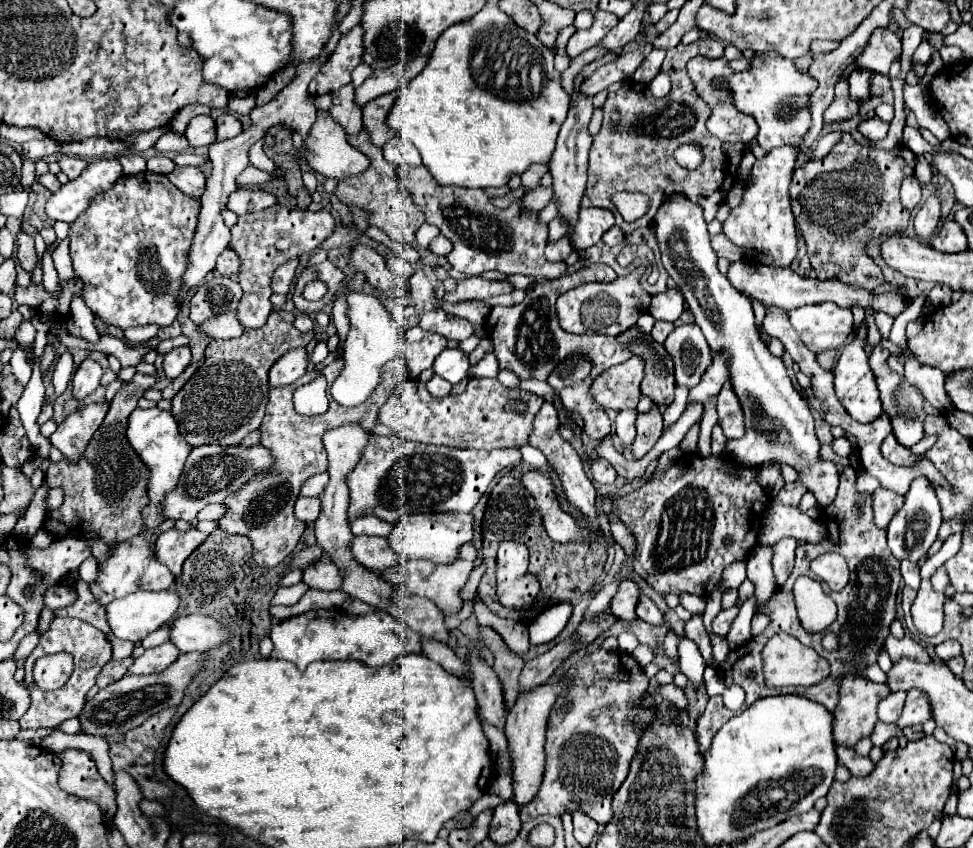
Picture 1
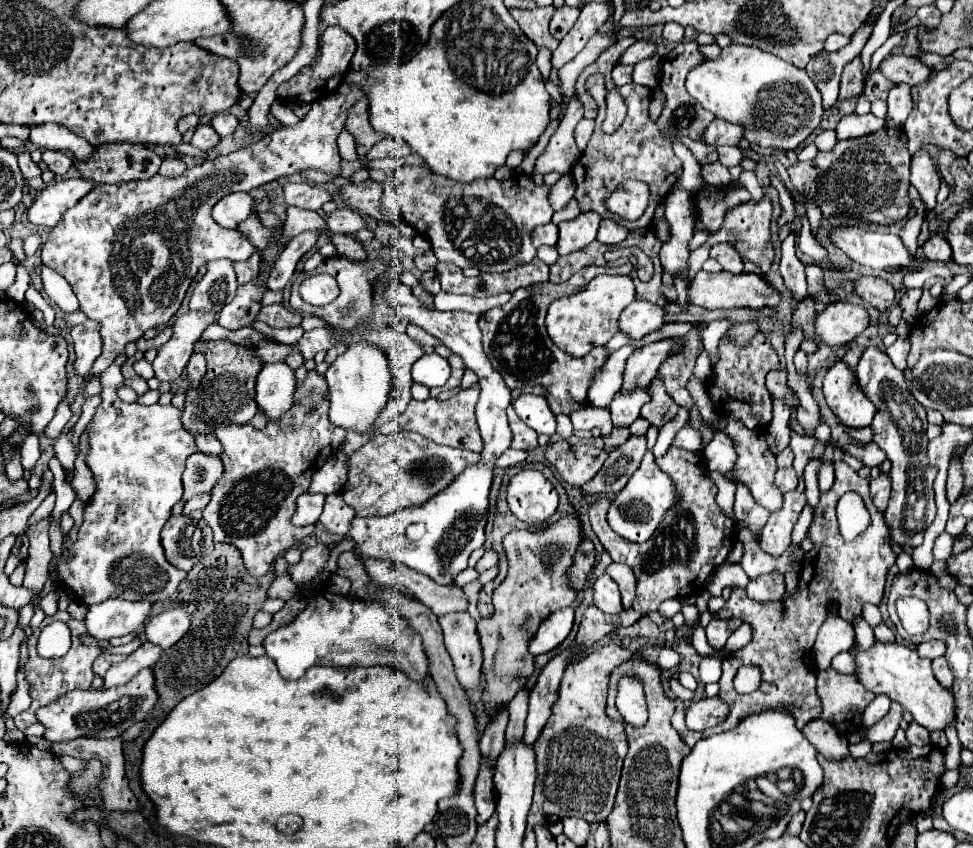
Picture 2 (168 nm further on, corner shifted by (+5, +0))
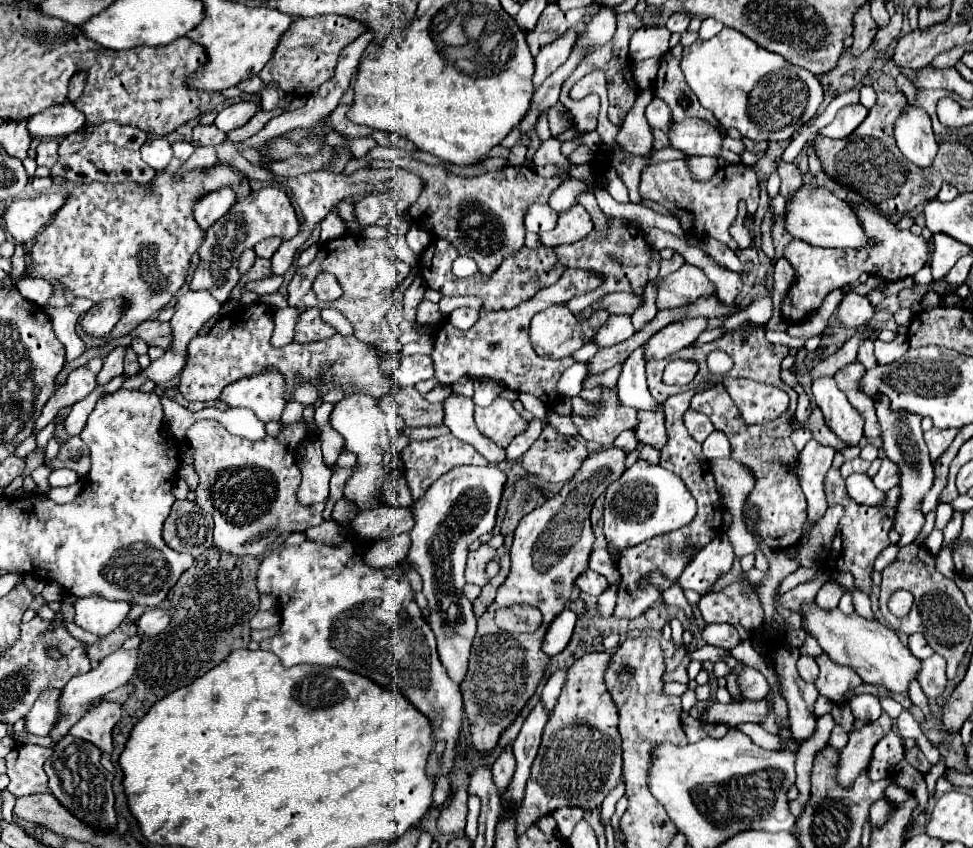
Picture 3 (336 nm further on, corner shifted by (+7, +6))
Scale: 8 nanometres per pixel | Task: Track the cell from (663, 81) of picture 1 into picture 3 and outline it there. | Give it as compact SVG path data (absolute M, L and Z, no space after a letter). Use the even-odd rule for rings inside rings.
M653 98L653 102L645 108L645 116L647 116L647 122L649 122L651 128L667 130L669 122L671 122L669 106L663 100L659 100L659 98Z

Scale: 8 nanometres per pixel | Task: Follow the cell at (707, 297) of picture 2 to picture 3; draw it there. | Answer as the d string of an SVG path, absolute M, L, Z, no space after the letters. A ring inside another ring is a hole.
M683 264L677 272L669 274L659 282L659 296L657 296L657 308L677 308L687 306L689 302L695 302L697 298L715 296L717 290L707 278L707 274L693 266Z

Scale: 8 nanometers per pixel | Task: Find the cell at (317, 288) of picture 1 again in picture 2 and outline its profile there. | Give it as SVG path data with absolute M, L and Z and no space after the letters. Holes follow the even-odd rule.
M315 274L301 282L301 298L313 306L325 306L339 296L337 280L329 274Z

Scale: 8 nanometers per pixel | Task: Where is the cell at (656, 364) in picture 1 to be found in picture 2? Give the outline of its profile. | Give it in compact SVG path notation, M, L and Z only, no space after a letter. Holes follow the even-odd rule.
M655 378L651 382L651 402L647 402L641 408L641 418L645 418L651 426L661 428L663 424L667 424L669 420L673 420L677 416L677 410L679 410L679 406L665 392L663 380Z

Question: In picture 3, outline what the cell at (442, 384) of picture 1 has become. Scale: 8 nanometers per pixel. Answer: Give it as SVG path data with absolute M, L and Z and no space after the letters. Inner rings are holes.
M569 268L559 278L559 282L555 282L553 286L545 290L539 290L533 298L521 302L521 306L515 306L513 310L497 310L497 312L479 310L479 322L467 332L449 328L449 324L437 326L437 330L433 332L435 350L431 354L435 362L435 378L441 384L455 384L461 376L495 378L515 392L529 392L541 398L545 404L549 404L553 396L557 394L557 382L563 370L573 366L575 360L573 358L563 358L563 360L541 358L529 342L529 322L543 308L549 308L553 304L565 304L575 294L587 294L599 288L603 282L605 282L605 276L597 274L595 270L591 272L591 270Z

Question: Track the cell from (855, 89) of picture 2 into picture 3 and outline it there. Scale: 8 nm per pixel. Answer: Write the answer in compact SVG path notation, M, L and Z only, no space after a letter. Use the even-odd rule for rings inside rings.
M865 4L857 14L855 14L855 20L853 20L853 46L851 46L851 54L853 58L861 56L871 44L873 44L873 38L877 34L877 24L875 20L871 18L869 14L869 4Z

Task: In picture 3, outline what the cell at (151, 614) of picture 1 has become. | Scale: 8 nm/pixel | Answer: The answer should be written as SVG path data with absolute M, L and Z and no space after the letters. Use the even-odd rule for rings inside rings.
M99 596L79 598L75 602L75 624L97 636L107 636L127 618L129 608L129 602L105 600Z

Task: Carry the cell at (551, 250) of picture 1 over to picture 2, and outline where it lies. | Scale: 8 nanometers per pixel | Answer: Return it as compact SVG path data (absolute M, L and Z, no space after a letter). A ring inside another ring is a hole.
M549 222L549 224L545 224L545 226L537 226L533 232L531 232L531 240L533 240L533 244L535 246L543 246L543 244L547 244L547 246L553 246L555 242L557 242L557 226L553 224L553 222Z

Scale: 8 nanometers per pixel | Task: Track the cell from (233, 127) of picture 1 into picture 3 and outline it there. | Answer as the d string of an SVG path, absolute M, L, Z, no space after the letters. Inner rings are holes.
M237 102L231 104L227 108L223 108L217 118L215 118L215 126L223 132L231 132L235 128L241 128L243 124L249 122L249 118L255 114L257 106L253 102Z

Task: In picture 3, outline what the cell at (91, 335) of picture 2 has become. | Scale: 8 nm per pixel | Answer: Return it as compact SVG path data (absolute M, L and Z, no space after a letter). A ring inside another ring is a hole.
M109 300L109 302L99 302L91 310L85 312L81 320L81 328L89 338L105 338L105 334L111 332L111 328L119 320L121 312L121 300Z

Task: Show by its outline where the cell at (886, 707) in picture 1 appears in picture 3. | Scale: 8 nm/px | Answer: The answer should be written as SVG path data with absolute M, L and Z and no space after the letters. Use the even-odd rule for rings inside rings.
M859 694L849 700L849 708L857 720L877 720L883 712L881 702L873 694Z

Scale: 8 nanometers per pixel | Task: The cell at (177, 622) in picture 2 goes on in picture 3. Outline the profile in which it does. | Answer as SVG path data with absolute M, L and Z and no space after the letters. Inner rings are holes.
M153 608L137 620L137 626L143 630L145 636L157 636L171 626L171 612L161 610L161 608Z

